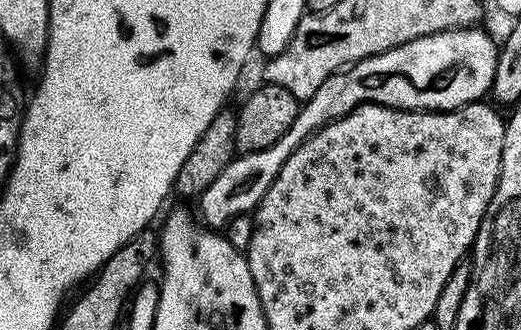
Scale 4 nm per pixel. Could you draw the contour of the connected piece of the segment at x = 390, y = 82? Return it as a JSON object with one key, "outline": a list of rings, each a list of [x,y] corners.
{"outline":[[[469,28],[422,36],[398,48],[351,63],[330,76],[314,96],[303,99],[298,116],[294,116],[294,124],[290,124],[286,133],[274,140],[270,148],[250,154],[237,153],[232,162],[222,168],[218,180],[214,180],[214,184],[199,196],[199,221],[208,228],[224,228],[240,215],[251,215],[262,196],[266,196],[270,184],[274,184],[278,172],[282,172],[282,164],[290,160],[294,151],[314,131],[346,116],[361,104],[435,112],[456,110],[459,106],[481,101],[491,91],[497,53],[497,43],[484,28]]]}

